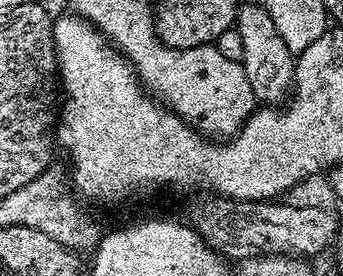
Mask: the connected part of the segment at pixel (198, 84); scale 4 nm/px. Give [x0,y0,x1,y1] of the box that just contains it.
[133,43,255,137]

